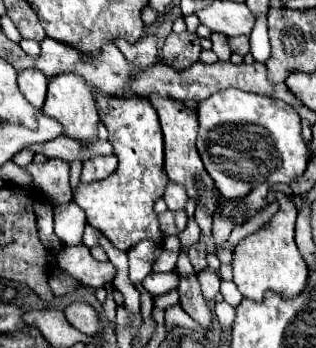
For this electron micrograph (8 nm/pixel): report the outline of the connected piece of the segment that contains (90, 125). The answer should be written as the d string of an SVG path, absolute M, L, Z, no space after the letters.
M58 75L54 79L48 81L48 95L46 95L46 103L44 103L44 113L48 117L54 117L56 121L60 121L64 125L64 133L66 137L78 139L78 141L90 141L92 137L98 135L96 125L100 121L98 115L98 103L96 97L102 91L96 89L92 83L86 83L86 79L78 77L78 75Z

